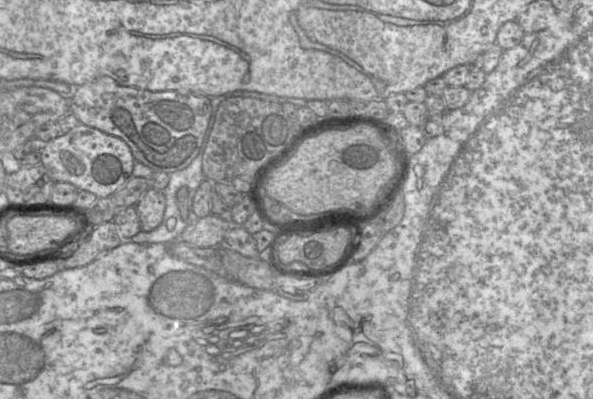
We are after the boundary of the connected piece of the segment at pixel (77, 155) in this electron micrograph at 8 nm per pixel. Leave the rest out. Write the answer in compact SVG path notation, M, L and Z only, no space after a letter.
M79 123L76 127L47 142L41 150L41 163L55 182L67 182L98 198L112 196L132 177L136 160L129 146L119 137Z

